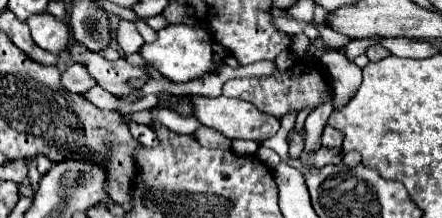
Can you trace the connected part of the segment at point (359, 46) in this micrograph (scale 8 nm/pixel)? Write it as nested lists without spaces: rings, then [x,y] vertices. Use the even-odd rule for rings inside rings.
[[[365,39],[365,41],[351,41],[351,43],[347,43],[347,45],[343,47],[345,57],[347,57],[349,61],[353,61],[357,55],[365,53],[365,49],[367,49],[369,45],[373,45],[373,43],[375,43],[375,41],[369,41],[369,39]]]

